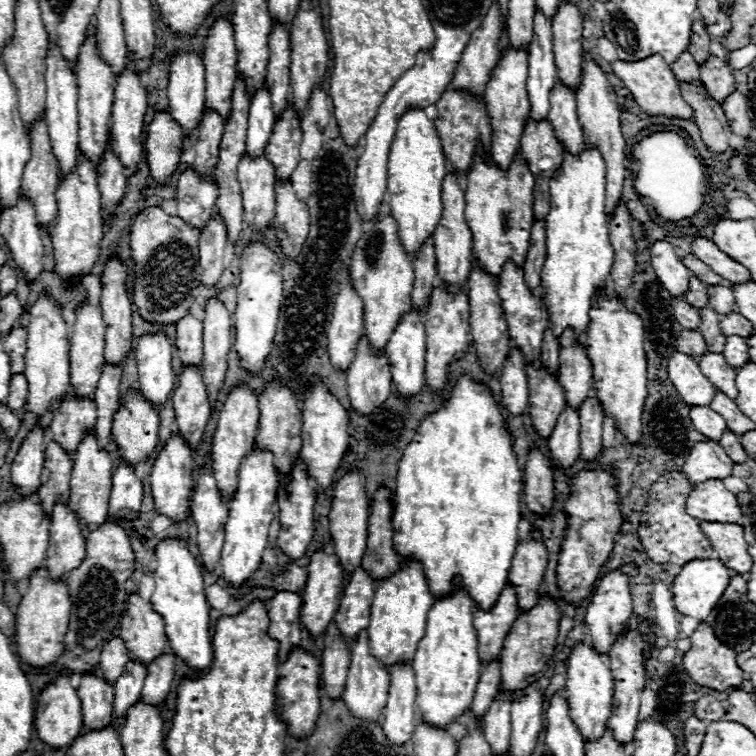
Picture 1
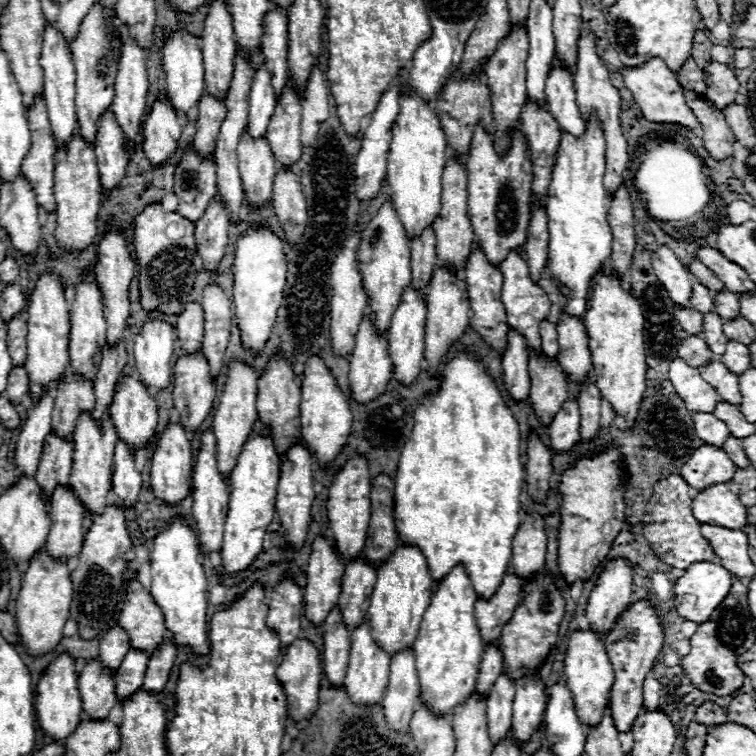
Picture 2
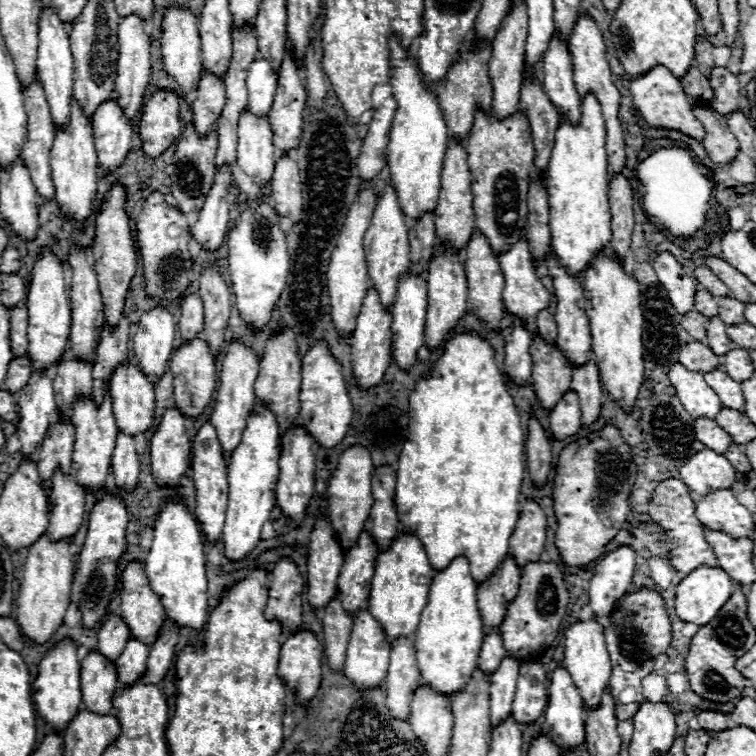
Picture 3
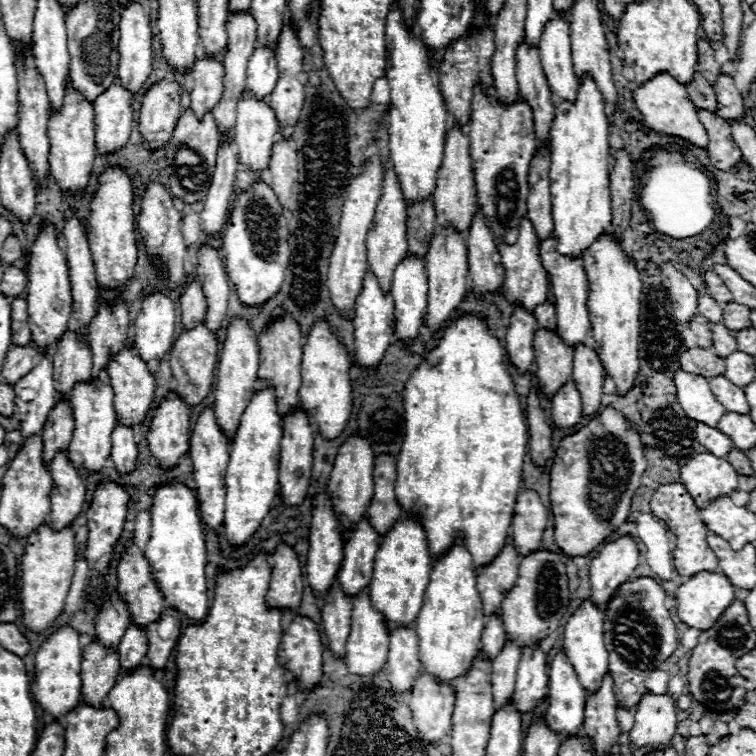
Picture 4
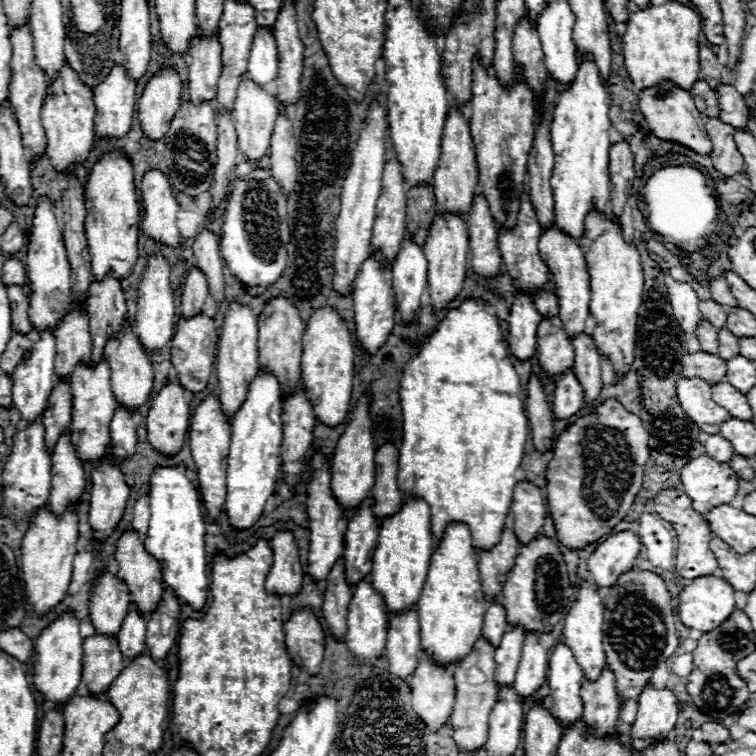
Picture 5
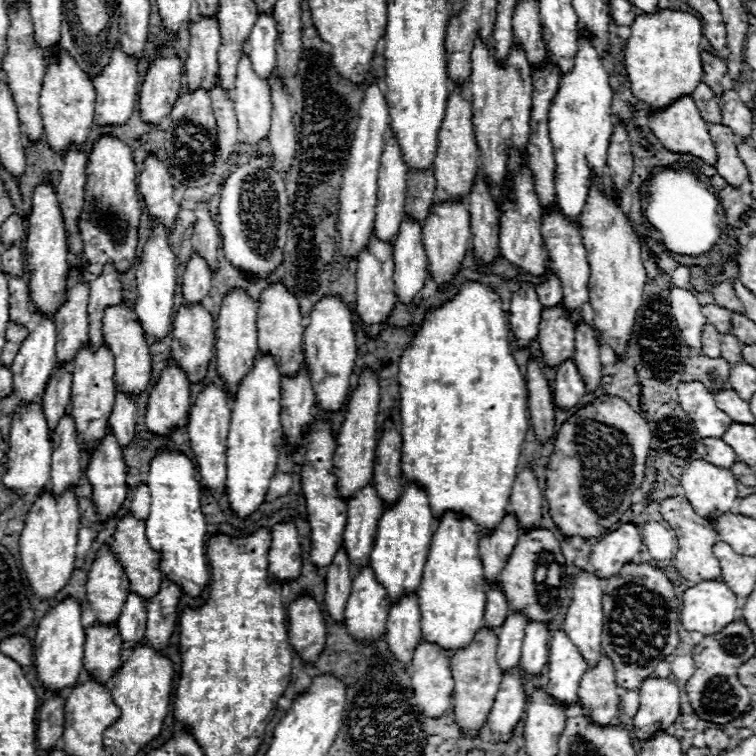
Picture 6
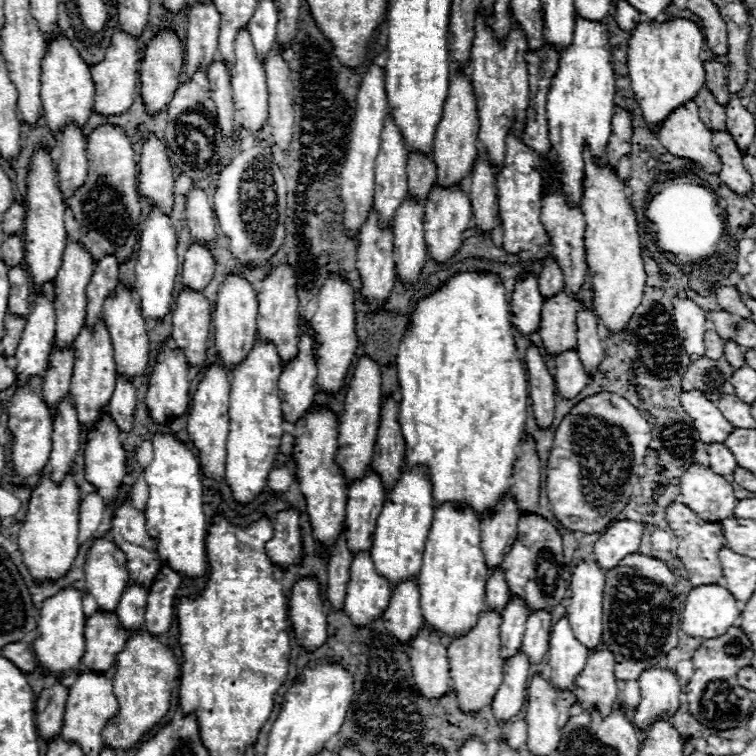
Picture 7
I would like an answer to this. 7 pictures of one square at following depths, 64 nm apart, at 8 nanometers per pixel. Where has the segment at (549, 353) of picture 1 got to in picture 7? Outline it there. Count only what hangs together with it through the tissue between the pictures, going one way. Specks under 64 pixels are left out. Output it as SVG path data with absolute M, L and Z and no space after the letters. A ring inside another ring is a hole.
M548 258L546 262L548 264L544 264L542 274L540 274L540 280L538 280L538 288L540 288L540 294L542 294L544 300L556 296L556 292L560 292L564 288L562 272L560 272L556 260L554 258Z

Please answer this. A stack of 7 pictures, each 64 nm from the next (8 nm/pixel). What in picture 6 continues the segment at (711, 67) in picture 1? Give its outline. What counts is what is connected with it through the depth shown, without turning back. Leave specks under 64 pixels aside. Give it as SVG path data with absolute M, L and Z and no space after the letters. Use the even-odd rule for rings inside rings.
M724 90L718 98L722 110L722 124L732 128L740 138L748 138L752 132L752 112L744 106L736 90Z

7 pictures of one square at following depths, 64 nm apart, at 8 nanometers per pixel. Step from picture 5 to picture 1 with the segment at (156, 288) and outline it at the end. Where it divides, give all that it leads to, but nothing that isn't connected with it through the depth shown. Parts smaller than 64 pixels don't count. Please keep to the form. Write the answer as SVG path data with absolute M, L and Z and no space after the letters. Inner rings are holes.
M164 332L146 334L136 342L134 354L138 362L138 390L158 412L174 390L172 344Z

